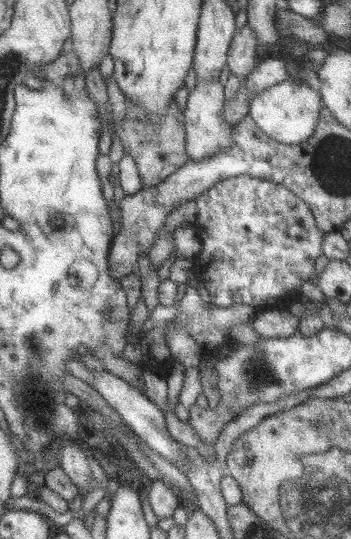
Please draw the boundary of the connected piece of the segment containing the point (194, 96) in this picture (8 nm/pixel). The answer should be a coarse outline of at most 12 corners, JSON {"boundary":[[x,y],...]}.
{"boundary":[[196,80],[183,111],[189,161],[233,144],[223,87]]}

